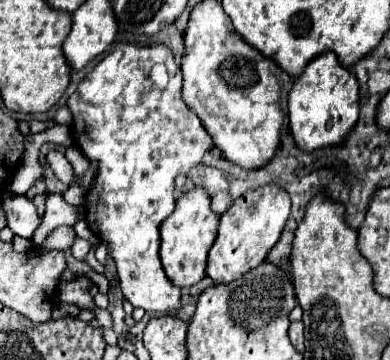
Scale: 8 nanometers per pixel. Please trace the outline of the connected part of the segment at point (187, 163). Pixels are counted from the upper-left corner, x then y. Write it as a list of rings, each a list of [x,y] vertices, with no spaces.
[[[117,42],[113,52],[93,66],[93,70],[81,80],[77,90],[67,100],[73,114],[73,146],[91,164],[97,164],[93,184],[85,192],[85,220],[91,232],[101,242],[107,242],[109,256],[117,264],[123,296],[133,306],[145,308],[147,312],[169,312],[181,306],[181,290],[169,282],[159,260],[159,226],[175,208],[175,176],[187,174],[213,146],[211,136],[203,130],[197,114],[193,114],[183,102],[181,84],[181,68],[175,64],[175,56],[169,46]]]

